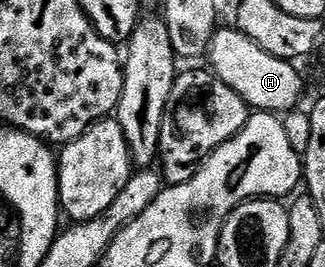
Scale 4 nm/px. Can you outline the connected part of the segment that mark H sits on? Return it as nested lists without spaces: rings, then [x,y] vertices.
[[[217,29],[216,33],[212,35],[211,42],[208,43],[206,58],[207,61],[212,61],[210,63],[212,73],[217,78],[221,78],[230,88],[234,88],[234,92],[238,92],[238,96],[242,96],[242,100],[247,102],[253,111],[291,112],[301,105],[300,97],[304,94],[304,82],[300,79],[299,72],[295,70],[297,67],[284,58],[270,56],[262,48],[258,48],[258,44],[254,44],[254,40],[250,40],[238,29]]]

